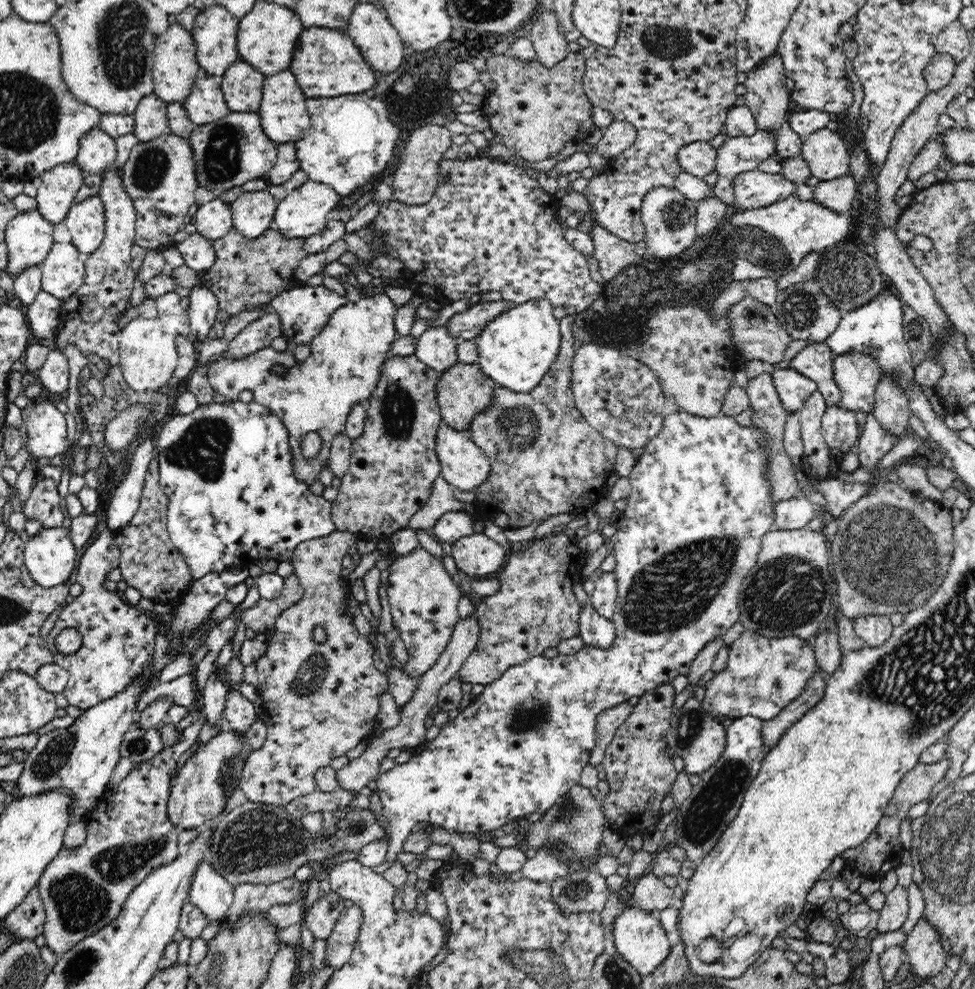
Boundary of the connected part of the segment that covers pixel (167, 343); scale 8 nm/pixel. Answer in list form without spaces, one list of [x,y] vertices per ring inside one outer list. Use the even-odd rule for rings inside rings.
[[[136,317],[121,329],[120,363],[121,371],[126,384],[136,392],[150,396],[157,393],[162,387],[167,386],[178,366],[178,353],[175,344],[176,338],[167,335],[160,324],[158,317]]]

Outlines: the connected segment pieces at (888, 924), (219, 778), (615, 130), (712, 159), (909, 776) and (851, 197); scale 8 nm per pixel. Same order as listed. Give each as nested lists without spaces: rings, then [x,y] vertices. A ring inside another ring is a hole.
[[[900,885],[885,896],[884,906],[879,910],[876,929],[879,933],[898,930],[912,911],[908,908],[907,889]]]
[[[221,731],[213,736],[207,743],[198,747],[185,764],[177,771],[170,786],[168,800],[168,817],[170,821],[182,830],[196,829],[208,820],[221,816],[226,810],[226,803],[232,796],[232,792],[238,787],[238,770],[231,766],[227,775],[222,775],[222,764],[228,764],[231,760],[244,762],[250,754],[250,746],[245,735],[236,731]]]
[[[615,119],[606,130],[603,130],[603,134],[603,138],[596,146],[584,142],[582,151],[589,155],[590,152],[598,152],[600,156],[611,160],[631,148],[637,138],[636,128],[632,124]]]
[[[708,141],[692,142],[678,150],[676,159],[684,172],[703,179],[716,168],[716,150]]]
[[[944,758],[932,765],[920,762],[910,772],[906,772],[906,775],[900,780],[900,784],[896,786],[896,790],[890,798],[882,818],[879,820],[878,827],[862,844],[859,844],[856,848],[843,851],[841,856],[844,860],[854,860],[854,865],[862,877],[881,877],[895,866],[898,866],[900,854],[905,849],[899,837],[900,824],[904,818],[908,817],[908,810],[911,806],[928,798],[932,788],[944,778],[949,768],[950,759]]]
[[[848,174],[834,177],[832,180],[820,181],[815,187],[813,198],[817,204],[822,204],[827,210],[837,214],[848,214],[856,202],[856,181]]]

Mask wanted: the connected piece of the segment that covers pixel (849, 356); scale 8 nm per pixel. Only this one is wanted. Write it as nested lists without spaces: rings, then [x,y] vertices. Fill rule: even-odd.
[[[858,352],[844,353],[834,357],[832,366],[842,405],[859,417],[872,414],[875,390],[882,375],[876,357]]]

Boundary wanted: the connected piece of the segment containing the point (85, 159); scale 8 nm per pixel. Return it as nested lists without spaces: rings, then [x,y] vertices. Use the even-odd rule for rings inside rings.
[[[96,126],[79,140],[74,162],[84,171],[84,176],[90,172],[100,175],[116,162],[116,150],[115,139]]]

